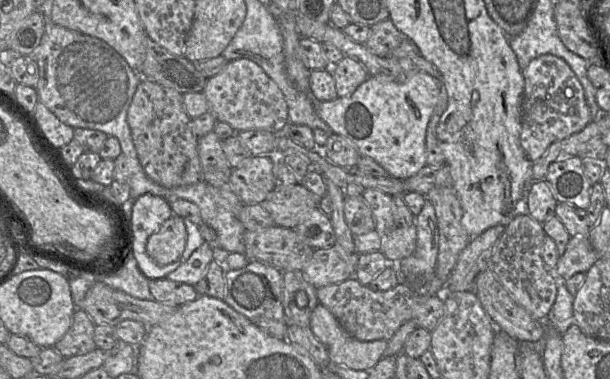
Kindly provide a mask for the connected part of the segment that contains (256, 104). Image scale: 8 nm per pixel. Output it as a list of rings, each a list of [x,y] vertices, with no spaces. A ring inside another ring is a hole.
[[[250,59],[229,61],[220,73],[207,79],[203,94],[209,111],[217,120],[230,124],[237,132],[264,129],[277,133],[290,122],[288,105],[282,91],[263,68]]]

